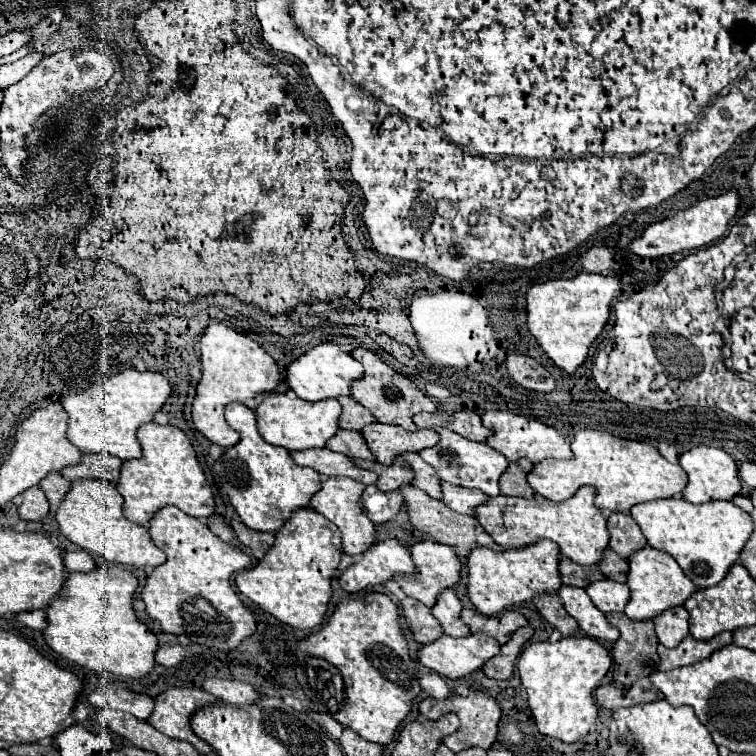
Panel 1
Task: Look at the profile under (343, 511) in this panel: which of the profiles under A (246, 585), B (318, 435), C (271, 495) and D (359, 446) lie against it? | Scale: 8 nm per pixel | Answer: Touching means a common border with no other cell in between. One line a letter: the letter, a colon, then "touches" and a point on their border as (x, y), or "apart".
A: touches (332, 522)
B: apart
C: touches (316, 493)
D: apart

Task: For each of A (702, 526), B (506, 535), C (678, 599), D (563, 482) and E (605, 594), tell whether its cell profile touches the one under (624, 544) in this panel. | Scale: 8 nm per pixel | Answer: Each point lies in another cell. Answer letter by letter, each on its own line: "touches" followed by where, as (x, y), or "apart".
A: touches (640, 528)
B: touches (608, 531)
C: touches (636, 551)
D: touches (618, 513)
E: apart

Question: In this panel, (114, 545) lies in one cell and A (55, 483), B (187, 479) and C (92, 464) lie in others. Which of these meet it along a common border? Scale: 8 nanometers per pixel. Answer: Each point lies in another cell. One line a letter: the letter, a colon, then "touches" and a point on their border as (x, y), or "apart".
A: touches (64, 497)
B: touches (123, 508)
C: touches (94, 478)

